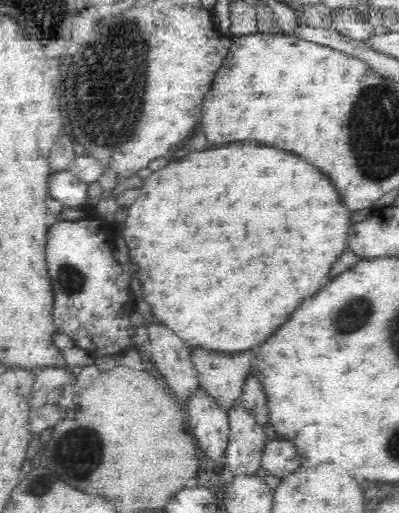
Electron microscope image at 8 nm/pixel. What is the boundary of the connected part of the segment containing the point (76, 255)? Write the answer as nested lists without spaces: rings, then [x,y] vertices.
[[[80,219],[76,221],[51,221],[49,223],[49,228],[47,232],[47,245],[46,245],[46,257],[47,257],[47,266],[48,271],[50,271],[50,278],[52,278],[52,285],[54,285],[54,291],[56,295],[60,295],[56,299],[56,305],[54,305],[54,322],[58,326],[59,333],[64,333],[72,339],[73,343],[79,348],[89,351],[89,353],[95,359],[100,358],[103,355],[118,355],[123,353],[130,347],[130,337],[135,335],[134,330],[130,328],[130,316],[133,314],[132,305],[130,305],[130,297],[128,297],[128,275],[124,273],[124,266],[114,260],[112,256],[112,249],[108,245],[108,239],[106,239],[106,233],[100,229],[100,223],[98,221],[90,221],[89,219]]]

